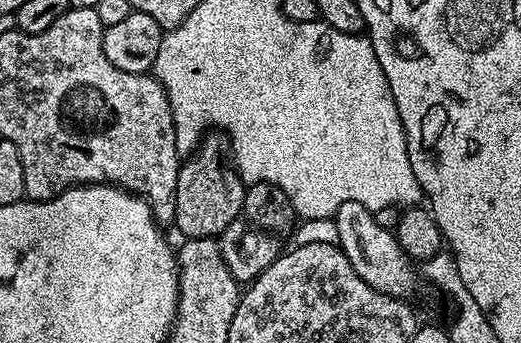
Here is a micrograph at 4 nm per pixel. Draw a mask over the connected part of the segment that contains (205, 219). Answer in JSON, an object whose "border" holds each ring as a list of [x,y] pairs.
{"border":[[[219,134],[204,135],[198,148],[179,165],[173,228],[180,232],[180,237],[189,240],[217,238],[234,220],[244,215],[246,193],[247,189],[239,173],[225,159],[224,137]]]}

